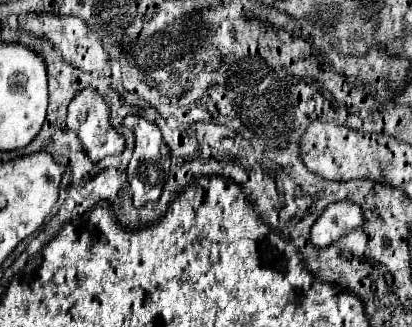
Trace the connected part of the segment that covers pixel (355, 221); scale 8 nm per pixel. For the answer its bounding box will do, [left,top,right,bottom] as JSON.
[312,204,364,248]

